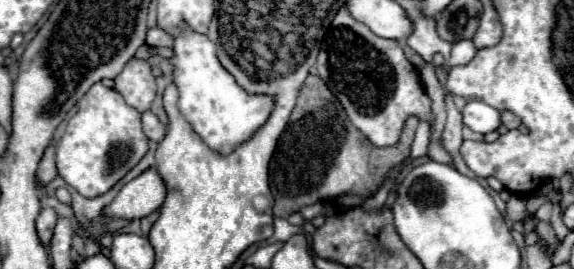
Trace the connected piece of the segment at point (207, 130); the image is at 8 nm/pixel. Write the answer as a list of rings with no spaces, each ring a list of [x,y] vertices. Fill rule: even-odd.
[[[182,22],[180,34],[174,36],[172,52],[170,64],[174,70],[174,84],[180,92],[178,108],[190,122],[192,130],[210,146],[210,150],[230,154],[266,124],[274,110],[274,96],[248,94],[242,86],[238,86],[234,76],[220,64],[216,46],[206,34],[198,34]]]

